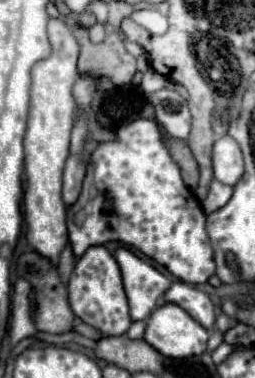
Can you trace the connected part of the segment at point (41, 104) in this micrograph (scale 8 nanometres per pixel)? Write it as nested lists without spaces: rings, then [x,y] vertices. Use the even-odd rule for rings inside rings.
[[[51,19],[49,21],[49,41],[53,47],[53,53],[49,59],[39,61],[33,67],[33,87],[31,87],[31,109],[29,109],[29,121],[27,121],[27,133],[25,133],[25,173],[27,173],[27,189],[25,189],[25,223],[27,223],[27,241],[35,253],[49,259],[53,267],[59,265],[59,255],[67,247],[67,225],[65,225],[65,203],[61,197],[61,185],[63,185],[63,169],[65,159],[69,155],[69,131],[73,125],[73,95],[69,87],[73,87],[73,79],[77,79],[77,55],[79,45],[73,37],[73,31],[61,21]]]

